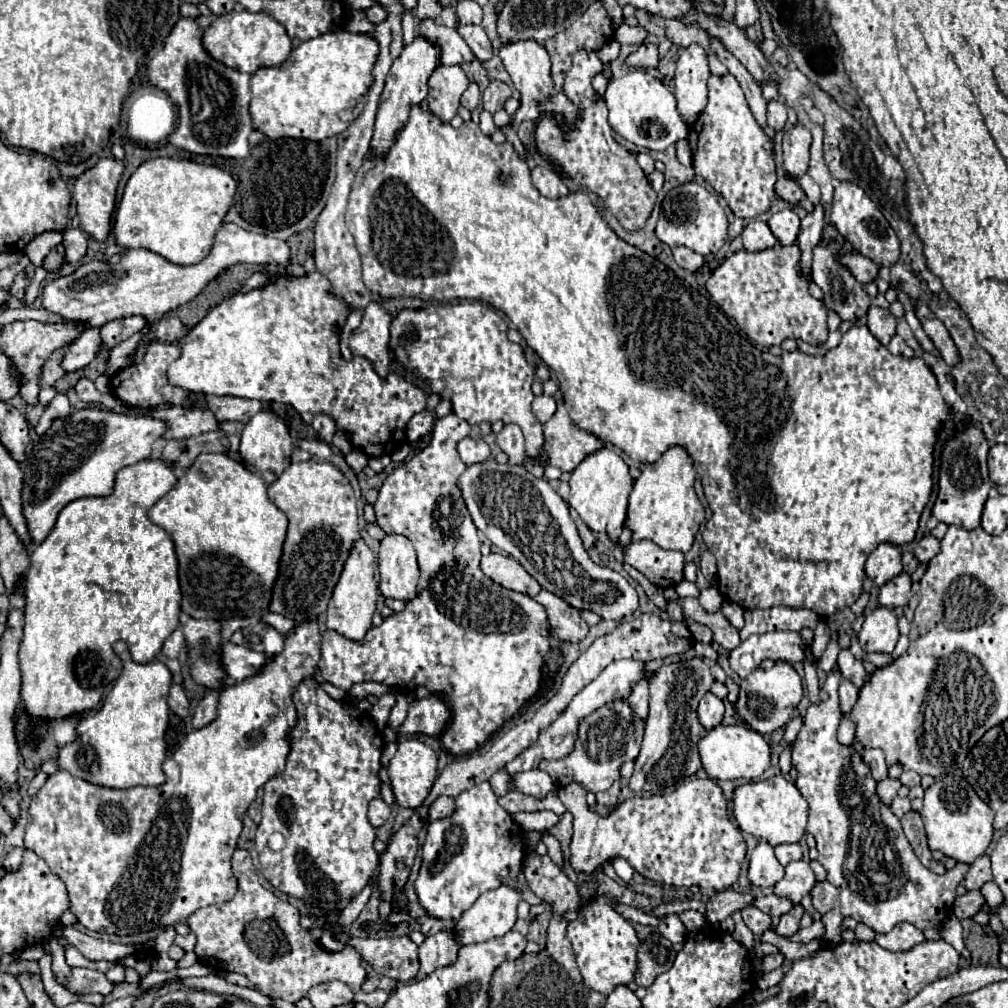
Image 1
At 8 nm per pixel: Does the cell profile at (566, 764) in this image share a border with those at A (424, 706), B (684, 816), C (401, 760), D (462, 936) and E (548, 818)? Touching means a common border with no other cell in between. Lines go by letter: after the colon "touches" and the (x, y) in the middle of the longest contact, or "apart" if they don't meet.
A: apart
B: touches (575, 781)
C: apart
D: apart
E: apart

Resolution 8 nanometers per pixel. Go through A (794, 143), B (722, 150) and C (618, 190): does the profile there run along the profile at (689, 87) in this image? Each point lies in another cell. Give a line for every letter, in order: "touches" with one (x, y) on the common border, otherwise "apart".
A: apart
B: touches (706, 100)
C: apart

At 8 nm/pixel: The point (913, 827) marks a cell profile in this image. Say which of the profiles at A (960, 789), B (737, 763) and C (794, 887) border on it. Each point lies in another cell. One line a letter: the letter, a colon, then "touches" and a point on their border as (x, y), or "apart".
A: touches (925, 832)
B: apart
C: apart

